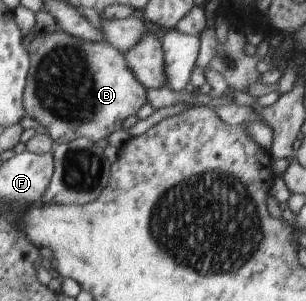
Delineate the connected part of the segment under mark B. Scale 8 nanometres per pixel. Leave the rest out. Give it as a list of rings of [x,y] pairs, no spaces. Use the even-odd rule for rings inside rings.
[[[57,29],[53,33],[34,32],[27,48],[30,68],[23,93],[23,107],[27,116],[47,129],[56,145],[77,138],[87,138],[92,142],[105,139],[121,128],[122,120],[135,115],[147,102],[146,87],[135,79],[133,71],[127,67],[125,55],[116,47],[111,47],[105,39],[91,43]]]

